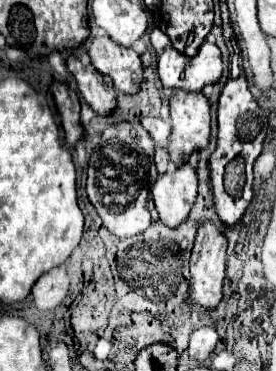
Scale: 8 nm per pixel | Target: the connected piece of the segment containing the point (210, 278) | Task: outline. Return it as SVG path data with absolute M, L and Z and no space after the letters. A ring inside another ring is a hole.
M209 221L201 225L191 251L189 297L193 305L205 309L215 309L219 305L225 279L225 251L227 239L219 235L217 227Z

